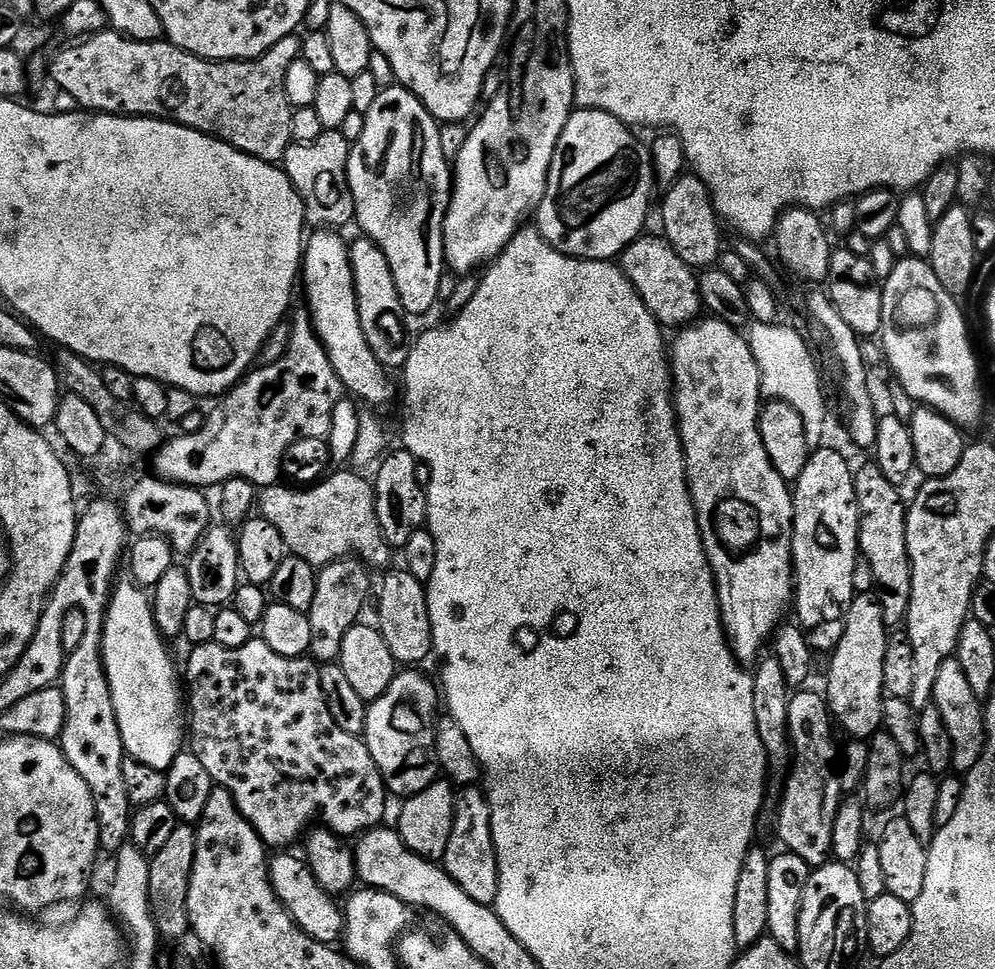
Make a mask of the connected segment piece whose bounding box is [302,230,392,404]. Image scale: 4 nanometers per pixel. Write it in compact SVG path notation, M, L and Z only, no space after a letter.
M336 230L313 232L316 233L307 237L302 257L302 292L304 288L308 295L307 315L345 389L368 404L384 404L392 396L389 369L380 363L362 330L349 241L344 241Z

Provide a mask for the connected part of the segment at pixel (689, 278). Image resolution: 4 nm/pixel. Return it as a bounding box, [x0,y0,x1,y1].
[618,235,702,330]

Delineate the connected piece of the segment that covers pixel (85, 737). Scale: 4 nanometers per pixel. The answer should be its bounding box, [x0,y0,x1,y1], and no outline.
[58,580,134,854]

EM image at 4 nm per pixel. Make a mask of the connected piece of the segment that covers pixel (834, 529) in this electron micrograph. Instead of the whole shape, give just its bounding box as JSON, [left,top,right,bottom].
[791,448,860,653]

